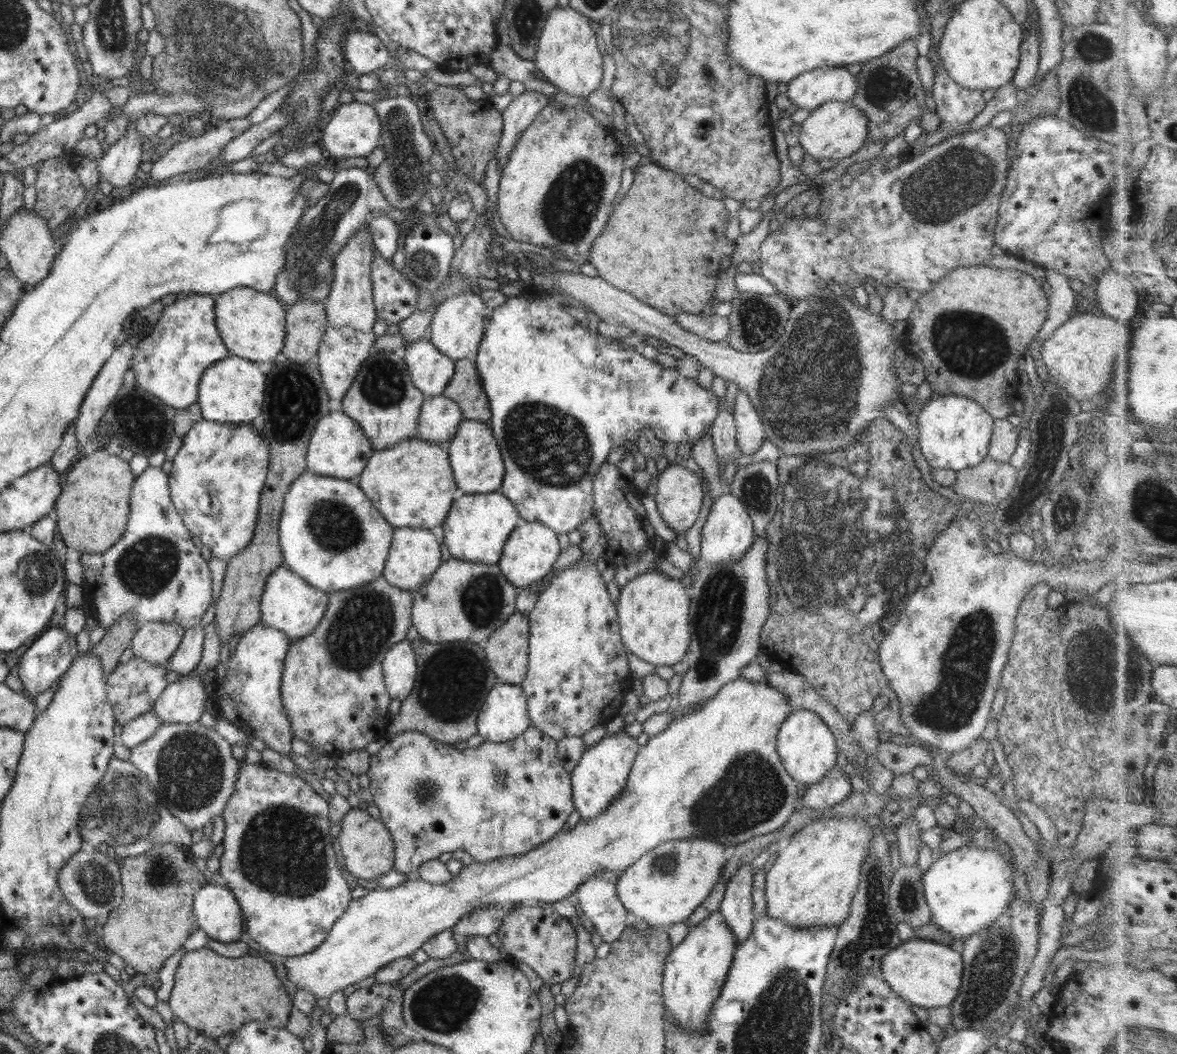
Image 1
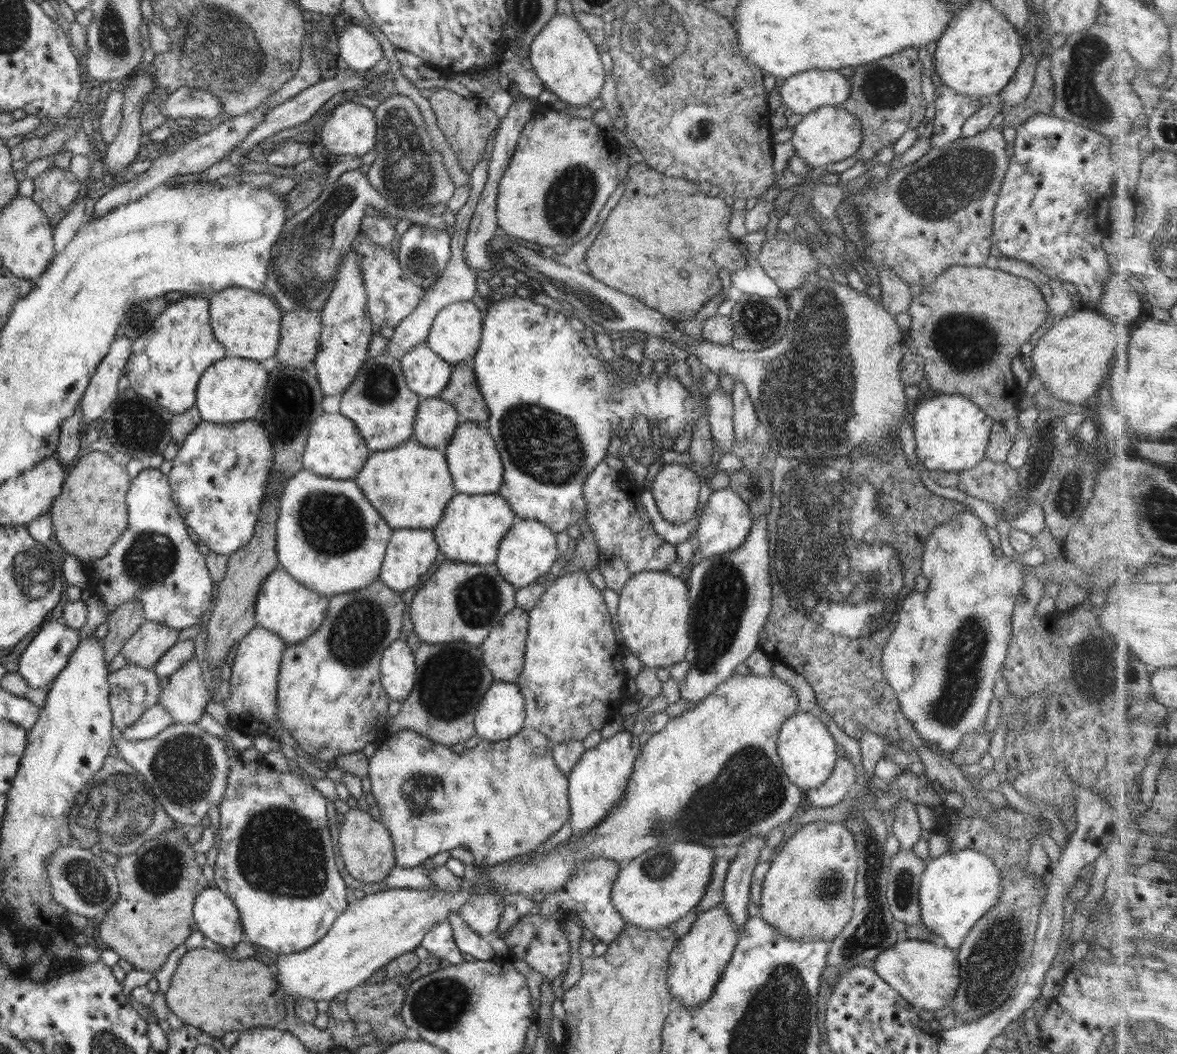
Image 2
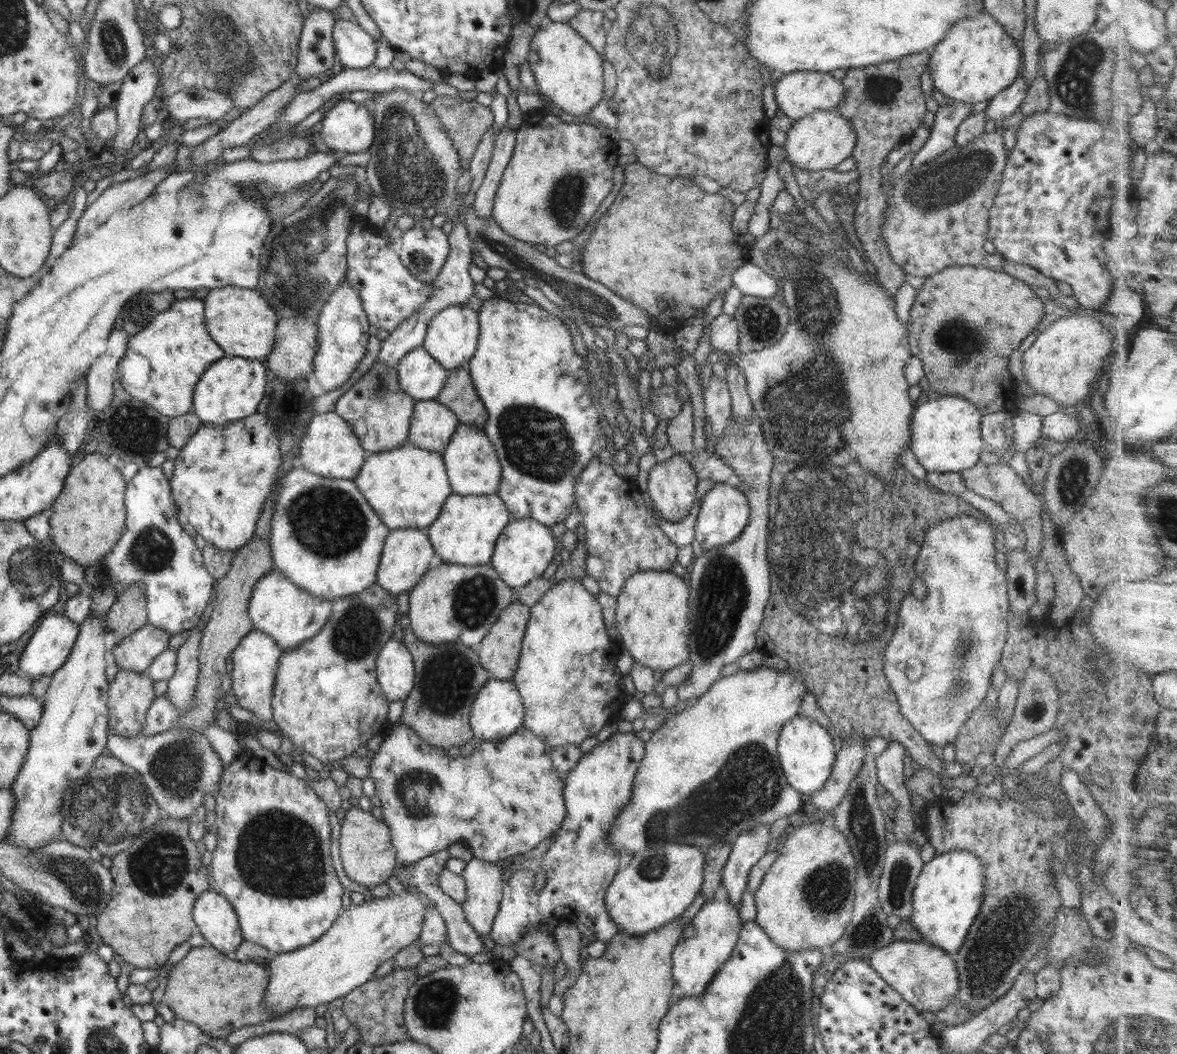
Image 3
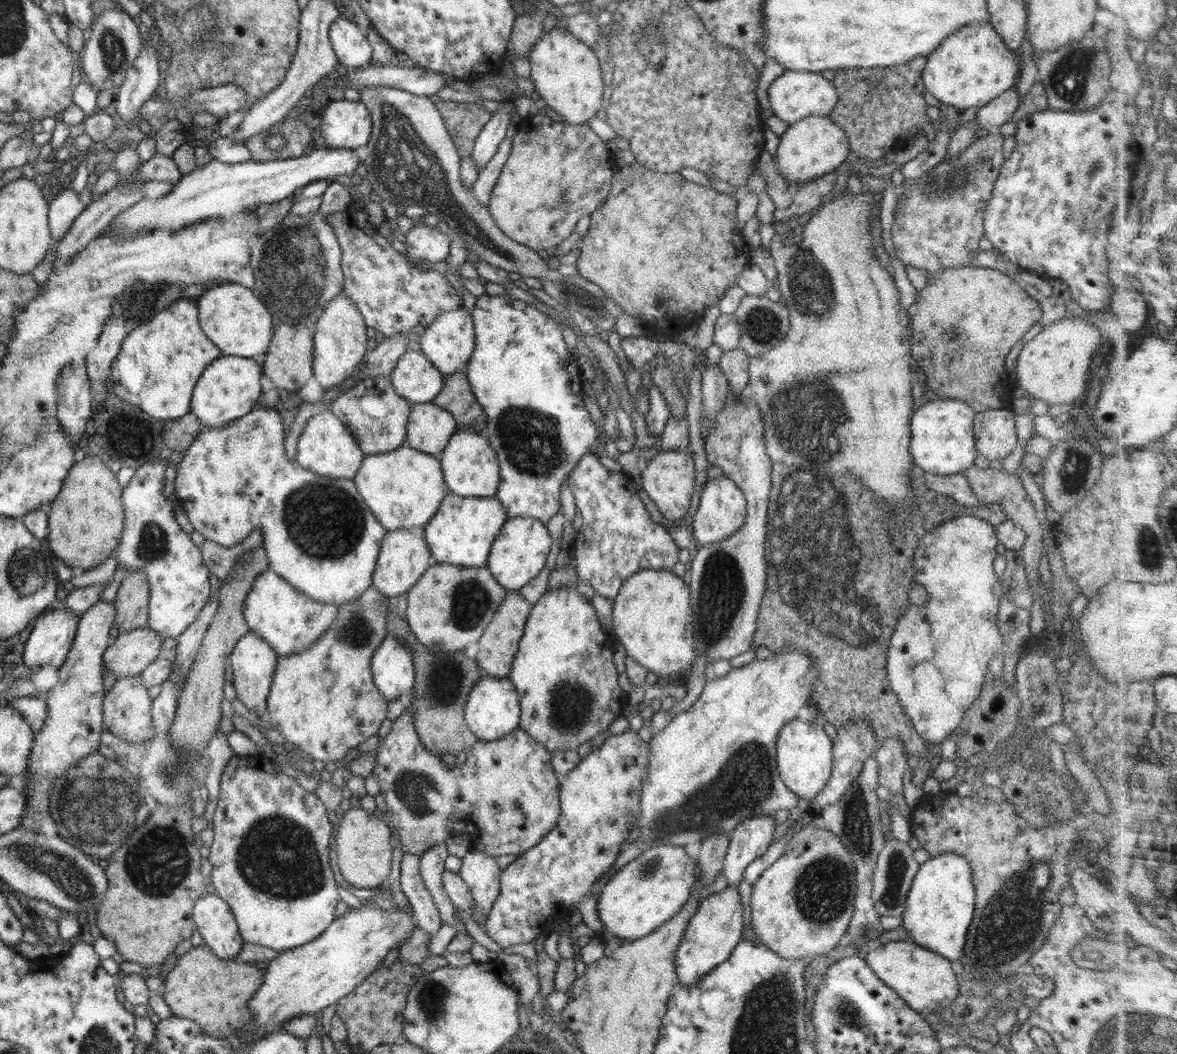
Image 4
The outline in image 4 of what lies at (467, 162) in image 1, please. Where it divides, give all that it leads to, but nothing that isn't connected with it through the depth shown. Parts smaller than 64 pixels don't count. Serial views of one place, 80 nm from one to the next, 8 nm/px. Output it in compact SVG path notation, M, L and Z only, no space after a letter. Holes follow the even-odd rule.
M442 100L435 105L444 119L458 154L461 158L472 156L475 138L493 113L476 103Z

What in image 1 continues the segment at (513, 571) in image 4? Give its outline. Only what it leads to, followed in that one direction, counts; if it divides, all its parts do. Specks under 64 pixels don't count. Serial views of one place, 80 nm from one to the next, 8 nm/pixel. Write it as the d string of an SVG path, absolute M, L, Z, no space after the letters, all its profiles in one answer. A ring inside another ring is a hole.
M522 521L506 539L497 566L506 580L510 581L510 584L520 590L526 589L538 586L542 580L549 576L561 550L558 535L551 528L542 523Z

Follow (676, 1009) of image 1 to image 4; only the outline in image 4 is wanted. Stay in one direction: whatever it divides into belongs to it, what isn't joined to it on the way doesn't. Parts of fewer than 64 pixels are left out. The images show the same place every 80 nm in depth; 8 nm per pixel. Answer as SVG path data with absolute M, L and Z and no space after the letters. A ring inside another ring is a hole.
M728 884L721 892L707 896L690 918L684 936L676 949L675 965L679 982L693 985L710 970L728 960L730 953L743 939L744 918L738 889Z

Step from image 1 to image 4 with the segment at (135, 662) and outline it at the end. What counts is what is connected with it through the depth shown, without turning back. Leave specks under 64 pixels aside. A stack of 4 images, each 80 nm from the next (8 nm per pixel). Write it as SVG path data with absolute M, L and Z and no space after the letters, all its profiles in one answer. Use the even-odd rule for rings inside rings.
M141 675L117 679L112 688L106 691L103 702L103 723L112 734L126 742L138 744L152 740L157 736L153 727L151 708L153 699L148 695L148 688L143 685Z

